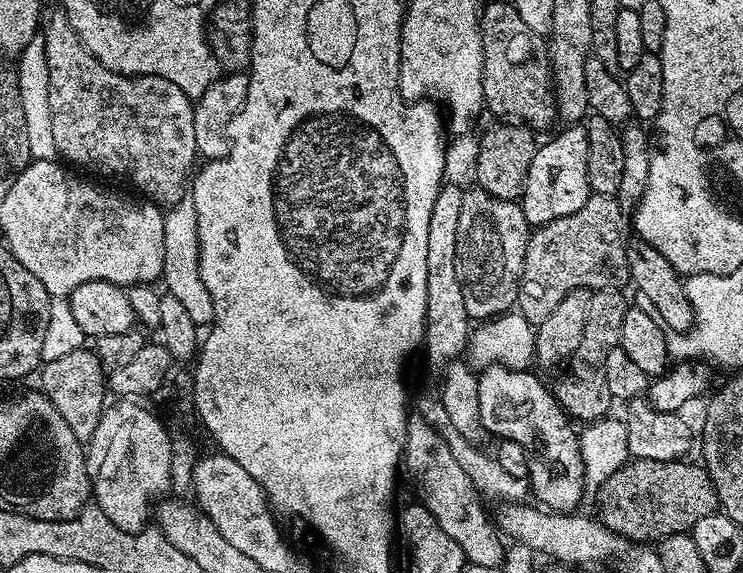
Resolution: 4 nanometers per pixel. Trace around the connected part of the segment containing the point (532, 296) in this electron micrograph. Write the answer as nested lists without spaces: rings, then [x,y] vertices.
[[[589,195],[588,201],[574,210],[574,214],[566,214],[566,218],[558,218],[549,224],[539,225],[529,235],[526,246],[524,269],[520,275],[520,289],[516,295],[518,311],[537,326],[546,322],[550,314],[558,307],[558,302],[578,288],[589,290],[620,290],[629,283],[628,274],[628,242],[630,232],[624,229],[626,214],[615,196]]]

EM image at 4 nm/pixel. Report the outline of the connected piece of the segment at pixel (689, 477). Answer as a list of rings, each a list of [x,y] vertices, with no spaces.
[[[629,459],[602,481],[598,520],[610,531],[631,542],[659,542],[675,532],[688,532],[706,514],[717,511],[720,503],[708,469],[699,463],[679,460]]]

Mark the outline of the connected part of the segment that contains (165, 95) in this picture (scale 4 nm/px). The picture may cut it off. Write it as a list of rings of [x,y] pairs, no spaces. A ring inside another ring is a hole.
[[[63,14],[52,16],[49,20],[47,17],[42,32],[42,50],[46,54],[43,64],[49,67],[51,130],[57,153],[61,157],[64,155],[63,159],[69,165],[81,164],[100,176],[117,176],[133,184],[140,191],[137,193],[143,194],[153,204],[175,206],[181,203],[183,196],[180,195],[183,192],[185,195],[186,185],[198,161],[194,142],[193,97],[182,94],[174,82],[161,76],[121,76],[119,72],[102,66],[92,51],[84,47],[80,36]]]

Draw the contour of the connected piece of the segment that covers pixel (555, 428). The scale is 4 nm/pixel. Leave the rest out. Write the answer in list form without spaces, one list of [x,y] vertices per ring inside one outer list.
[[[496,364],[483,369],[477,377],[480,420],[489,435],[517,442],[525,450],[529,491],[534,500],[549,511],[573,513],[586,480],[579,435],[572,430],[570,418],[553,391],[530,373]]]

